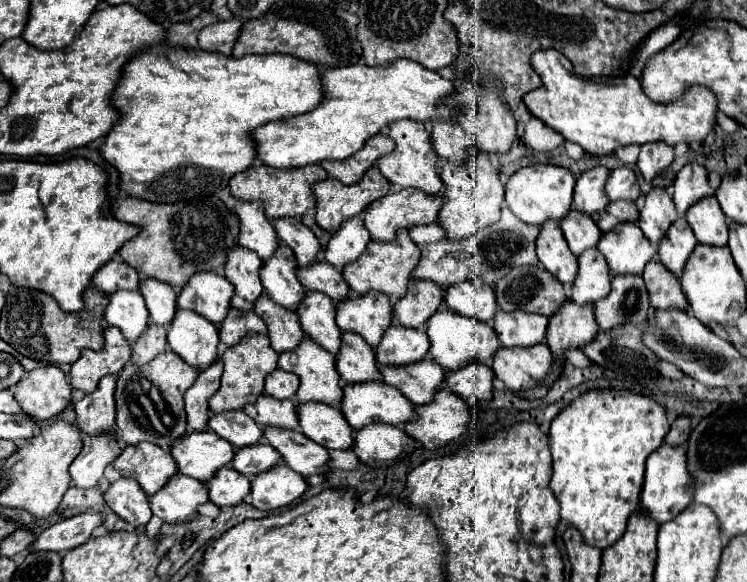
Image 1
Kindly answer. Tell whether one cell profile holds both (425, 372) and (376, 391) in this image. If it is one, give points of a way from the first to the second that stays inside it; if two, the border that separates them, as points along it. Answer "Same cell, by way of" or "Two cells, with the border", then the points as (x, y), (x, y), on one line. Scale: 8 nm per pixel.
Two cells, with the border (383, 381), (397, 388), (398, 391), (401, 391), (401, 394), (403, 394), (405, 398), (408, 398), (416, 407)

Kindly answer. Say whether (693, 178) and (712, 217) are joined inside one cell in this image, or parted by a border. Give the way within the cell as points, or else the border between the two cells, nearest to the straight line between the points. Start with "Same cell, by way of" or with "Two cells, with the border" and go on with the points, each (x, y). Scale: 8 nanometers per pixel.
Two cells, with the border (684, 219), (685, 214), (689, 211), (689, 208), (693, 207), (693, 204), (700, 203), (701, 200), (704, 200), (705, 198), (714, 195)

